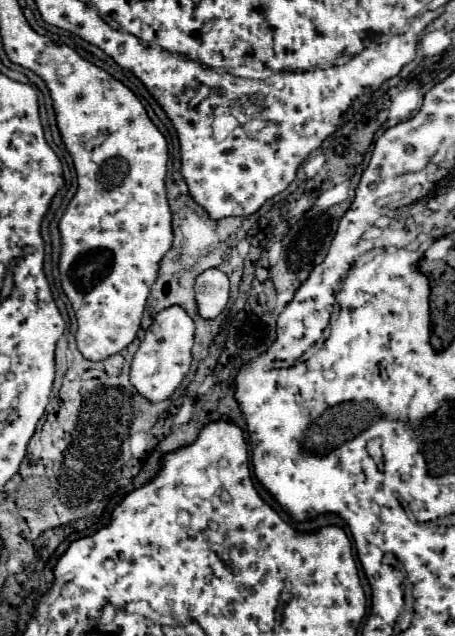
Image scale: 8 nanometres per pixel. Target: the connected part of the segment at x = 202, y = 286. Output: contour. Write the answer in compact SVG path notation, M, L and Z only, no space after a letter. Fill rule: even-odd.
M209 268L195 282L195 300L203 318L215 318L229 300L229 278L219 268Z

